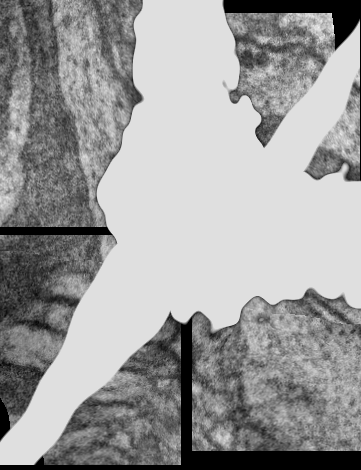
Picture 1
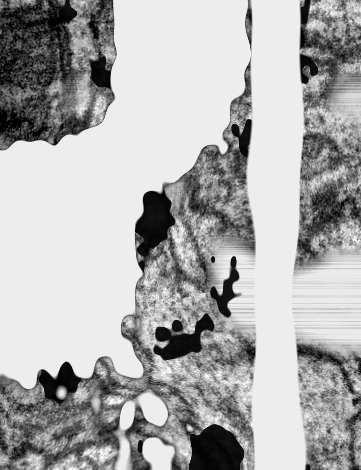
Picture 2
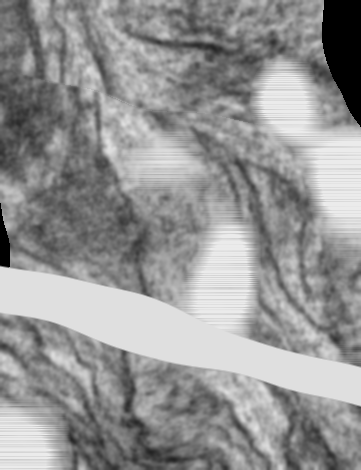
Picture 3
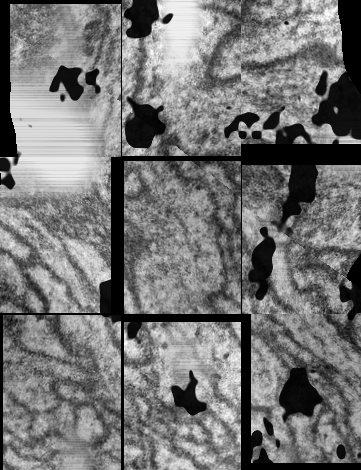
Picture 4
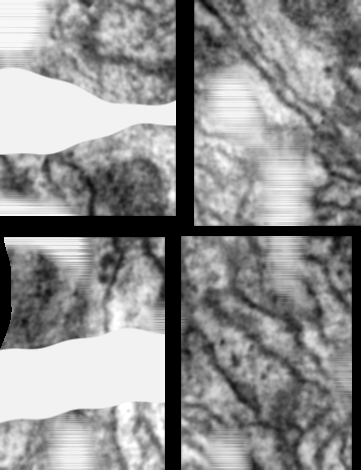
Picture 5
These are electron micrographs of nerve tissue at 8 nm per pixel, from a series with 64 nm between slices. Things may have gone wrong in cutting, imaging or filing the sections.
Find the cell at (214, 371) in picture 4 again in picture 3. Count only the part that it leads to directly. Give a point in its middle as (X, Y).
(189, 267)

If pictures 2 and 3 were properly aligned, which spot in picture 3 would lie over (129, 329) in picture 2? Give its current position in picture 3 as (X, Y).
(145, 289)

